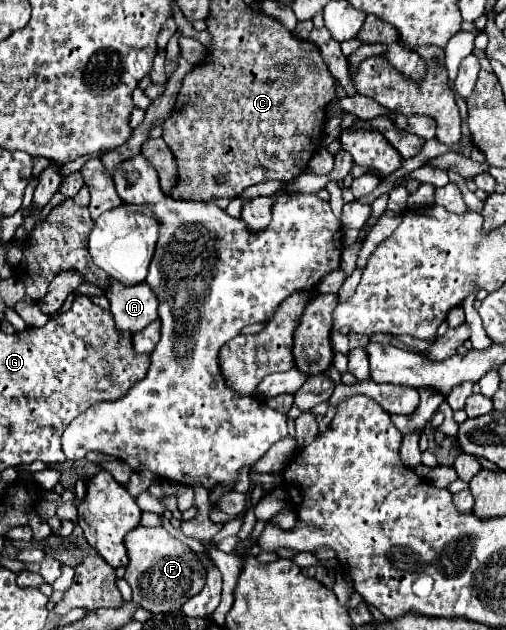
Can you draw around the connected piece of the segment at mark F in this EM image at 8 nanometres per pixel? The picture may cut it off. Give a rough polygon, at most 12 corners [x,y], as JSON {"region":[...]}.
{"region":[[163,527],[127,533],[125,581],[151,613],[177,611],[207,571]]}

